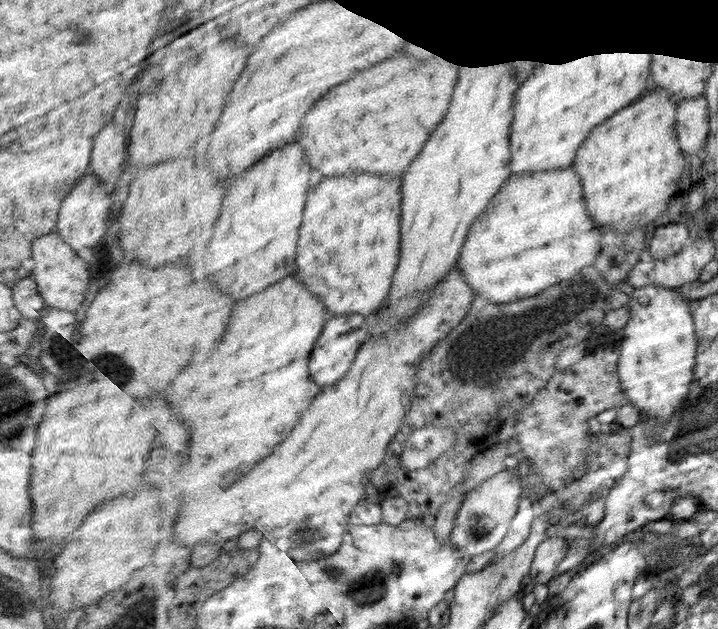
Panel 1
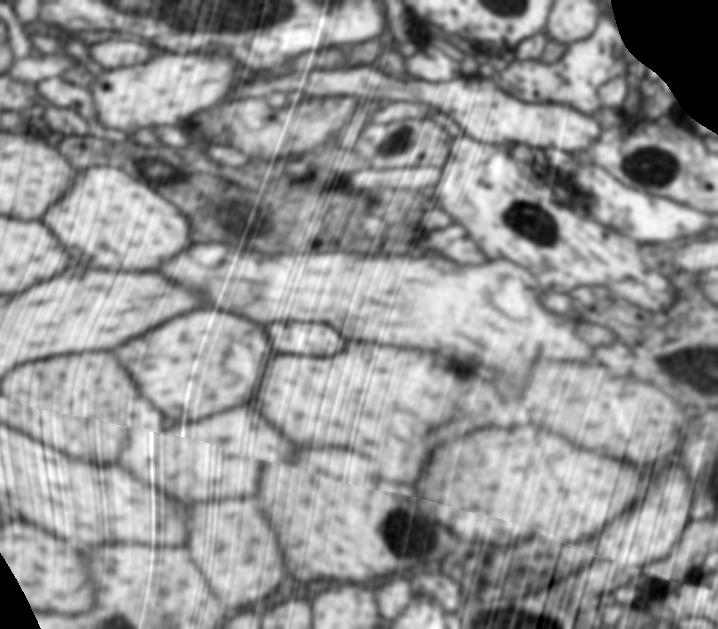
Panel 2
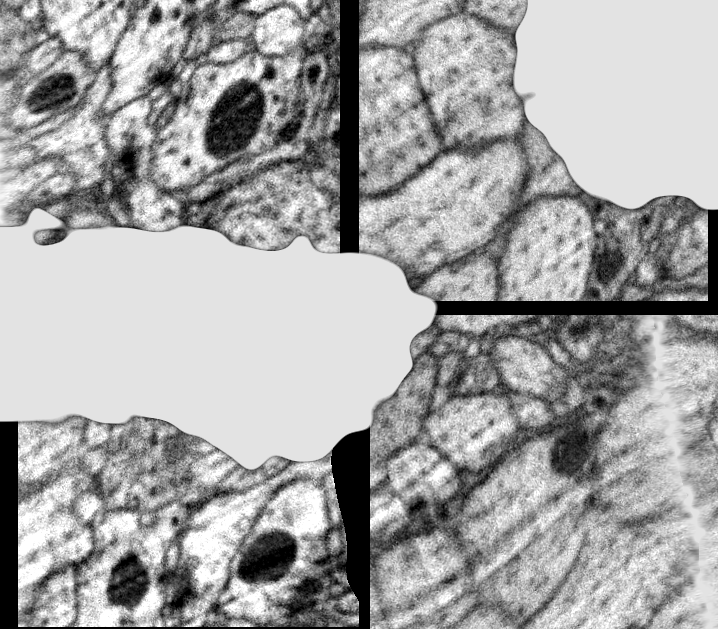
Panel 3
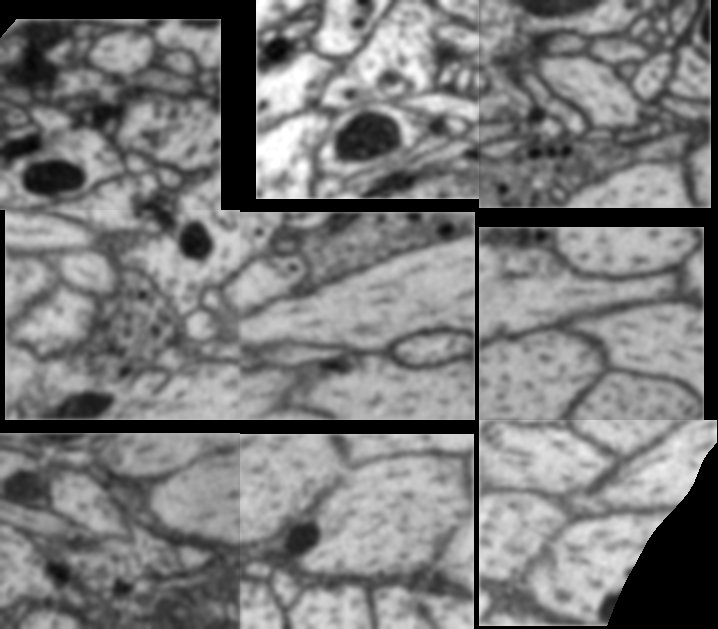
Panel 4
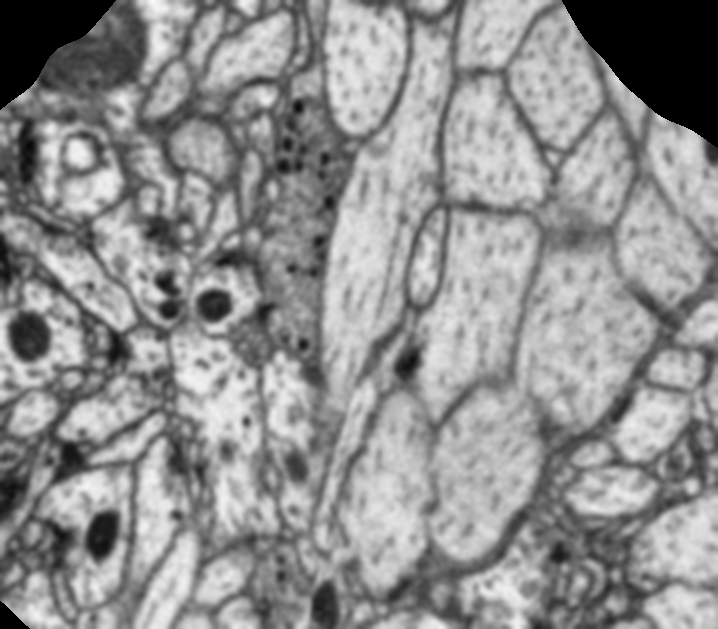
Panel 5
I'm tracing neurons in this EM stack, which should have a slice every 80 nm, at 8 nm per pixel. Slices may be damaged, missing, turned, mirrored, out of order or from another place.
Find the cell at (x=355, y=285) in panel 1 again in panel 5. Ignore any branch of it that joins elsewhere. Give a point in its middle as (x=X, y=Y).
(x=489, y=155)

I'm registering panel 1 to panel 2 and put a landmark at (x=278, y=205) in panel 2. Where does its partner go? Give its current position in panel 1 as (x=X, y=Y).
(x=488, y=384)

